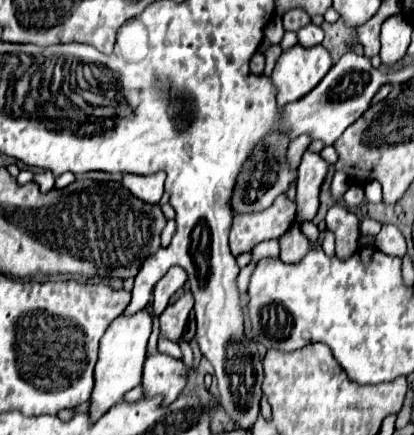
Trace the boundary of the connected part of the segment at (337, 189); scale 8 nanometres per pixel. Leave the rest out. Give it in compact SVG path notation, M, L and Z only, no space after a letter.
M336 172L336 174L333 176L330 187L331 194L334 195L336 199L340 199L340 197L345 194L348 188L348 176L344 172Z

